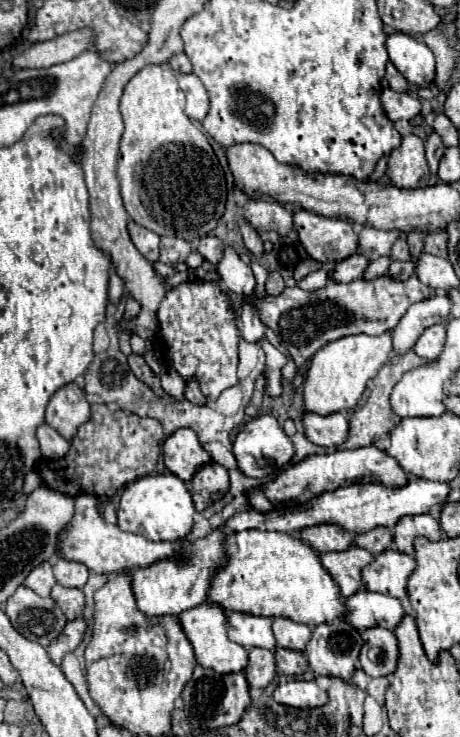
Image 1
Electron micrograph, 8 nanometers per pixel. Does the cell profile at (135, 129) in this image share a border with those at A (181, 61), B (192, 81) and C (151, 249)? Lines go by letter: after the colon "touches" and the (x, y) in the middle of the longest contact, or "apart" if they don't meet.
A: touches (172, 68)
B: touches (184, 101)
C: touches (144, 227)

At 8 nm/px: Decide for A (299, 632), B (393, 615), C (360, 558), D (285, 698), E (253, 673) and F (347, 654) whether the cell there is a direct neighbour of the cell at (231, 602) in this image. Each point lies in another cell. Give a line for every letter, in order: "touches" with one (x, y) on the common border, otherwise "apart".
A: touches (293, 620)
B: touches (346, 606)
C: touches (331, 575)
D: apart
E: apart
F: touches (327, 623)

